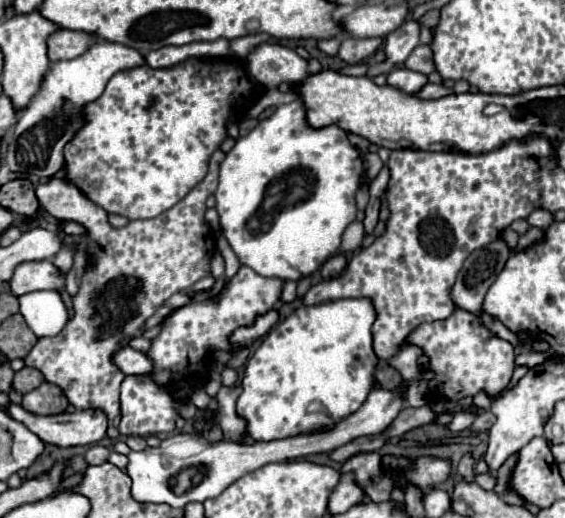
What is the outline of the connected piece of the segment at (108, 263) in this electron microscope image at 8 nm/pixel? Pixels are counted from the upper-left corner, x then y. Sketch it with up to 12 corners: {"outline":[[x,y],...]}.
{"outline":[[206,177],[116,229],[66,187],[88,233],[74,315],[24,363],[76,409],[120,419],[114,355],[210,277]]}

